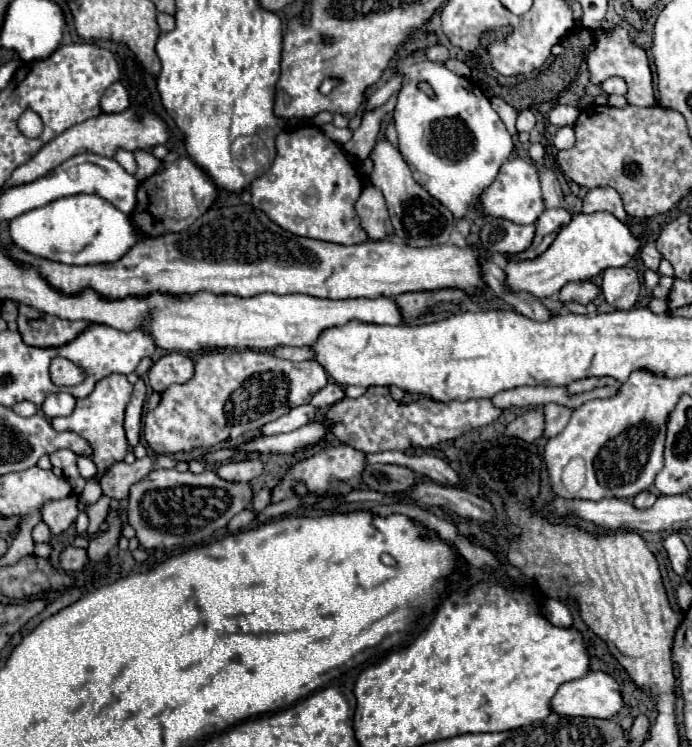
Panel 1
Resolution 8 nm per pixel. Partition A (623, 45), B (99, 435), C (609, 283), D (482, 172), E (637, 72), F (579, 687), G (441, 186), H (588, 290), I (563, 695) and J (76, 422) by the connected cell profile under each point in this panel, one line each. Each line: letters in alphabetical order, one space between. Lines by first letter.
A E
B J
C
D G
F I
H

